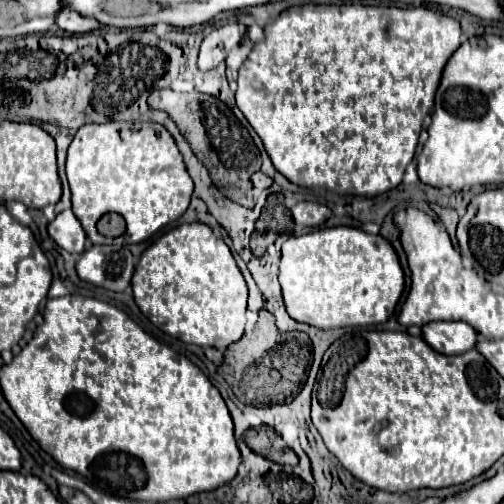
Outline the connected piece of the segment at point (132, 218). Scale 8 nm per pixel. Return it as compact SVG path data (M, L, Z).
M107 122L107 124L87 124L83 126L69 150L67 150L67 180L69 180L69 186L71 186L71 202L73 202L73 214L79 218L87 238L91 244L137 244L137 242L143 242L147 238L151 238L153 234L157 234L159 230L163 230L167 224L179 220L187 206L189 206L189 200L191 200L191 192L193 192L193 182L191 182L191 176L187 174L187 166L183 162L183 156L179 154L179 148L175 146L175 140L171 138L169 130L157 122Z

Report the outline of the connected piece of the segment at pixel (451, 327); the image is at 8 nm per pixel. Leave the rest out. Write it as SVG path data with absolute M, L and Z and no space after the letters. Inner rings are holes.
M429 322L423 326L423 340L439 354L461 354L477 344L477 332L465 322Z

